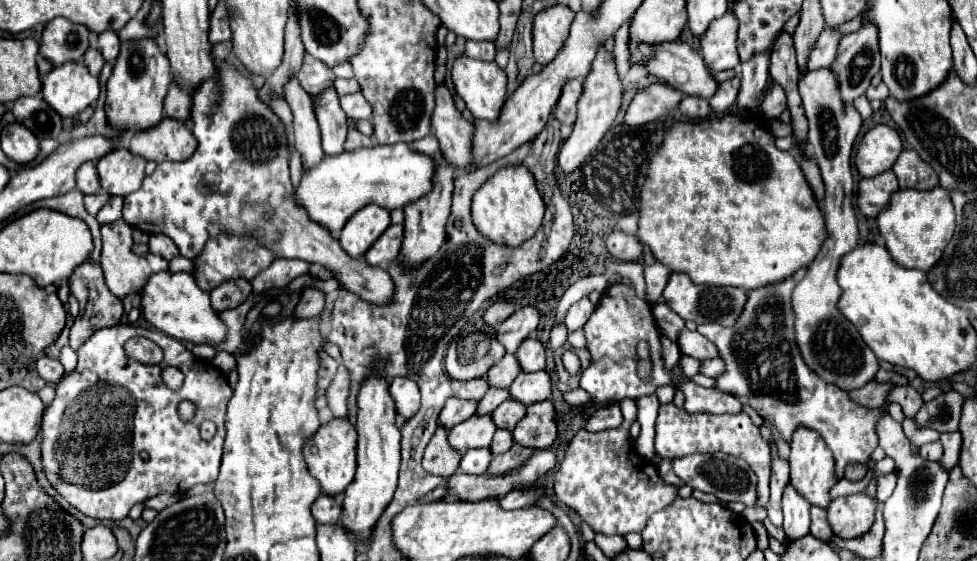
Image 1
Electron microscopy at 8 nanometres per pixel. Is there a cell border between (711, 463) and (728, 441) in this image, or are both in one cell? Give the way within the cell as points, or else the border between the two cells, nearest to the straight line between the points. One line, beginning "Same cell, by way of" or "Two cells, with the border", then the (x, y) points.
Two cells, with the border (672, 461), (689, 454), (715, 452), (724, 452), (725, 454), (741, 458), (757, 475), (756, 506)

